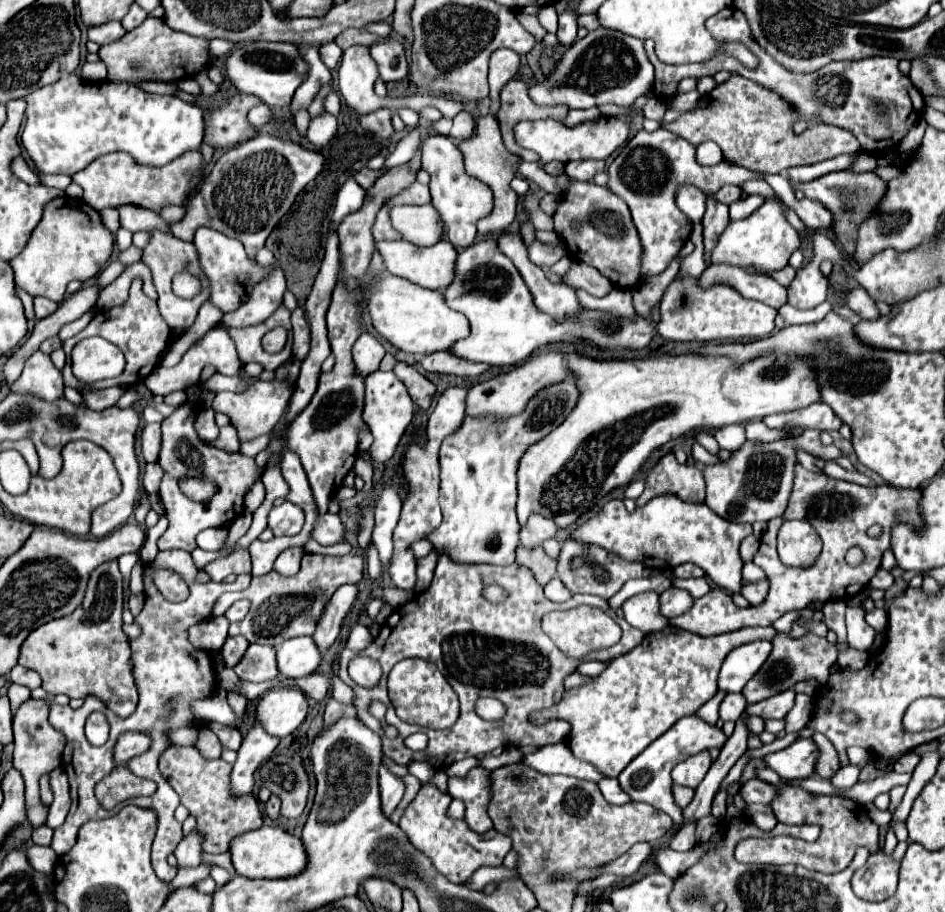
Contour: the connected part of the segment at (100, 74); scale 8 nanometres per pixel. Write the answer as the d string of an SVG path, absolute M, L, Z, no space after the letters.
M102 61L98 63L84 63L82 65L82 71L80 75L86 79L86 81L104 81L106 79L106 65Z

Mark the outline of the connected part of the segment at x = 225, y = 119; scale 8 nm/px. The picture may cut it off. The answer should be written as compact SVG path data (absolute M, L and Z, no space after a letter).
M234 95L226 103L204 103L206 111L206 135L204 141L212 147L230 147L252 139L254 127L248 123L248 111L258 105L260 99L254 95Z

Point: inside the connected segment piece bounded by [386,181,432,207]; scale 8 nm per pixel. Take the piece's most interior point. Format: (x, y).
(417, 194)

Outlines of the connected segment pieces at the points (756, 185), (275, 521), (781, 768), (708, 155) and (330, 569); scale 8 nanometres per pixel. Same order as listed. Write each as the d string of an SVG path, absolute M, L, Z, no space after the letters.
M764 180L747 181L741 186L742 190L748 195L759 194L765 199L775 197L776 194Z
M284 501L282 505L270 511L268 527L274 531L274 535L296 535L300 533L302 525L304 525L304 511L290 501Z
M798 739L790 747L764 757L766 765L786 779L812 777L816 759L818 759L818 747L812 739Z
M702 143L696 147L696 155L698 155L698 163L700 165L716 165L720 163L724 157L722 157L722 151L716 143Z
M306 553L302 557L300 571L292 577L284 577L278 571L270 571L268 575L262 577L252 577L248 591L244 591L244 599L250 601L250 611L240 623L230 625L230 635L244 635L250 643L274 647L292 637L314 635L316 623L334 591L344 583L358 583L362 579L362 571L364 559L358 553L348 553L342 557L324 557Z

